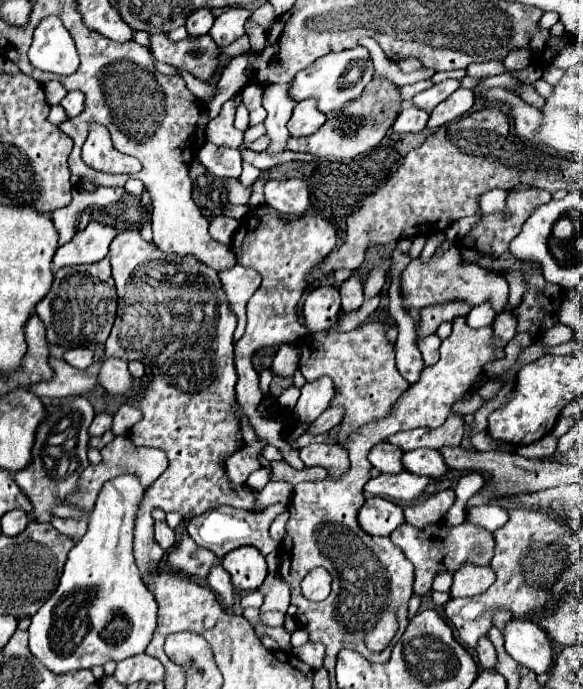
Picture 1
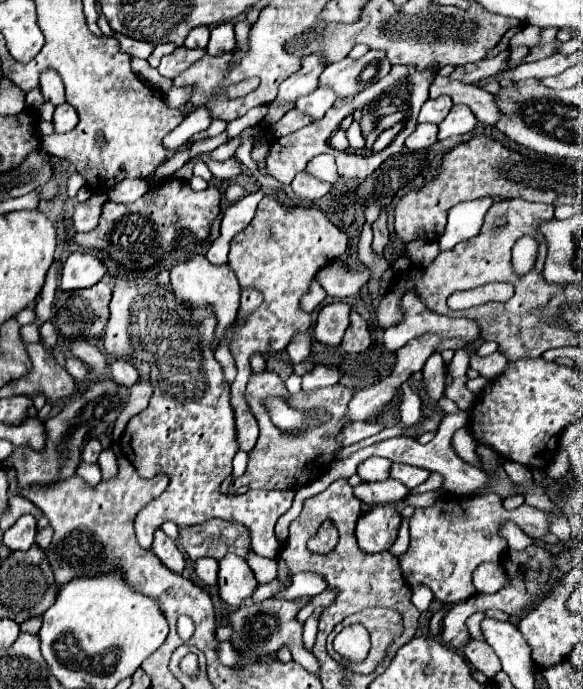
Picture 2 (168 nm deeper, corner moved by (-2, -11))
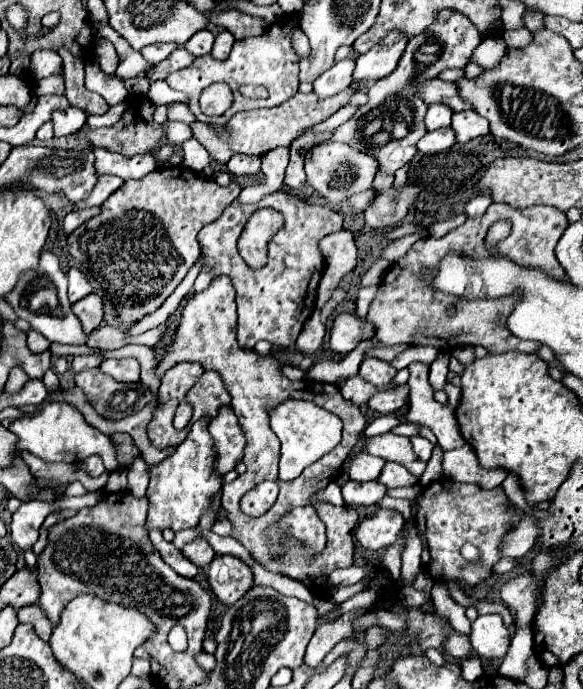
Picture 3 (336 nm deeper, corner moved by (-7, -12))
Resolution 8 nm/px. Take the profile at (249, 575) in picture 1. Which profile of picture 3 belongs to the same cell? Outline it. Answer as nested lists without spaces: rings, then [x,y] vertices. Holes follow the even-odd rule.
[[[221,554],[215,556],[209,564],[207,582],[217,600],[231,606],[253,586],[253,576],[249,566],[241,558]]]

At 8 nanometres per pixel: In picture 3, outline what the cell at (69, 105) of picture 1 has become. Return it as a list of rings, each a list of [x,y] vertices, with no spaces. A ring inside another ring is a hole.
[[[69,106],[63,112],[53,112],[51,114],[51,122],[53,122],[53,136],[61,138],[61,136],[69,136],[77,130],[81,130],[81,126],[85,124],[87,114],[79,108]]]

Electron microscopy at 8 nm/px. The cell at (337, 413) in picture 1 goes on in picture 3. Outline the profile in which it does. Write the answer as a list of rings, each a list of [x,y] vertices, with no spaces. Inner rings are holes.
[[[421,362],[409,364],[409,388],[411,388],[411,410],[407,414],[407,422],[427,426],[441,444],[443,450],[461,448],[465,444],[463,436],[459,434],[457,420],[453,410],[447,404],[439,404],[433,398],[433,388],[427,380],[429,366]]]

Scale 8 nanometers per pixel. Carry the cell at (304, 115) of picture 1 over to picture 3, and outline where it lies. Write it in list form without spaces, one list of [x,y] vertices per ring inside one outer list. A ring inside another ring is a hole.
[[[349,56],[341,62],[335,62],[329,70],[325,70],[313,82],[313,88],[315,88],[317,96],[319,98],[329,98],[329,96],[339,94],[347,86],[351,86],[351,82],[353,82],[353,64],[355,64],[355,58]]]

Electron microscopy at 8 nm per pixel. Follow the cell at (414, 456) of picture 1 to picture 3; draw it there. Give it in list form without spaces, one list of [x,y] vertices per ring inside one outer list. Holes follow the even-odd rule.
[[[387,462],[385,470],[381,470],[381,476],[377,478],[377,482],[385,484],[387,488],[399,488],[399,486],[413,486],[417,484],[419,478],[411,476],[401,464],[395,462]]]

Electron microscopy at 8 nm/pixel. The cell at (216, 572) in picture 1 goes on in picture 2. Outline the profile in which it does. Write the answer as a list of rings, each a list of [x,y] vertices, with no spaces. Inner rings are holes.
[[[202,557],[194,563],[196,567],[196,575],[210,587],[216,587],[216,571],[218,571],[218,561],[216,559],[208,559]]]

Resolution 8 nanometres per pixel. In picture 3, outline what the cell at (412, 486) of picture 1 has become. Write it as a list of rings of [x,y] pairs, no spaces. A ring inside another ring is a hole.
[[[349,480],[347,484],[341,486],[343,492],[343,500],[349,506],[373,506],[375,502],[379,502],[387,488],[383,484],[379,484],[377,480],[373,482],[353,482]]]

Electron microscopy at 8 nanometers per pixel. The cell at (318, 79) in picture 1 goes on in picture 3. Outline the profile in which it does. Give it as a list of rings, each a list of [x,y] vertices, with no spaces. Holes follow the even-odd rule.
[[[393,30],[389,36],[385,36],[385,40],[381,40],[381,44],[375,44],[369,52],[357,58],[353,80],[369,82],[369,80],[379,80],[383,76],[389,76],[393,68],[397,68],[397,62],[405,46],[407,46],[405,32],[397,34],[397,30]]]

